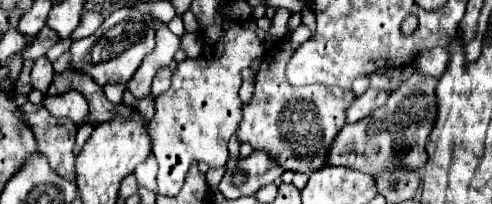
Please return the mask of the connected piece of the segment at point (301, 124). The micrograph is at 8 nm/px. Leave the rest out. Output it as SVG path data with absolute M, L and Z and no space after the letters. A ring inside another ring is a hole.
M300 24L294 32L288 32L282 38L282 44L288 44L292 50L270 50L274 54L262 62L256 74L254 96L244 106L244 118L238 126L240 142L248 142L254 150L268 150L268 154L272 154L272 158L276 158L284 170L292 170L296 174L312 174L328 164L328 146L332 146L332 138L336 138L336 134L346 124L346 110L356 98L352 90L328 88L322 84L294 88L288 84L284 66L294 50L308 40L308 36L308 28ZM296 108L300 116L296 116Z

